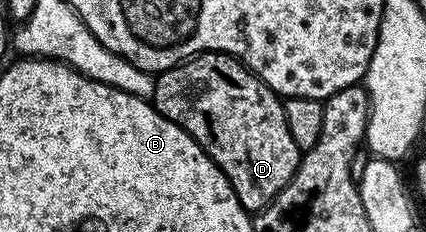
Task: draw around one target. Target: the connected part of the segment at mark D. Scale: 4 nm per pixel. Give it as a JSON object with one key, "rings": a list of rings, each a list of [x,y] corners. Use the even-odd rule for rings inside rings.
{"rings":[[[206,51],[168,67],[154,78],[151,102],[209,154],[250,213],[262,211],[299,169],[303,153],[287,129],[284,102],[232,55]]]}

